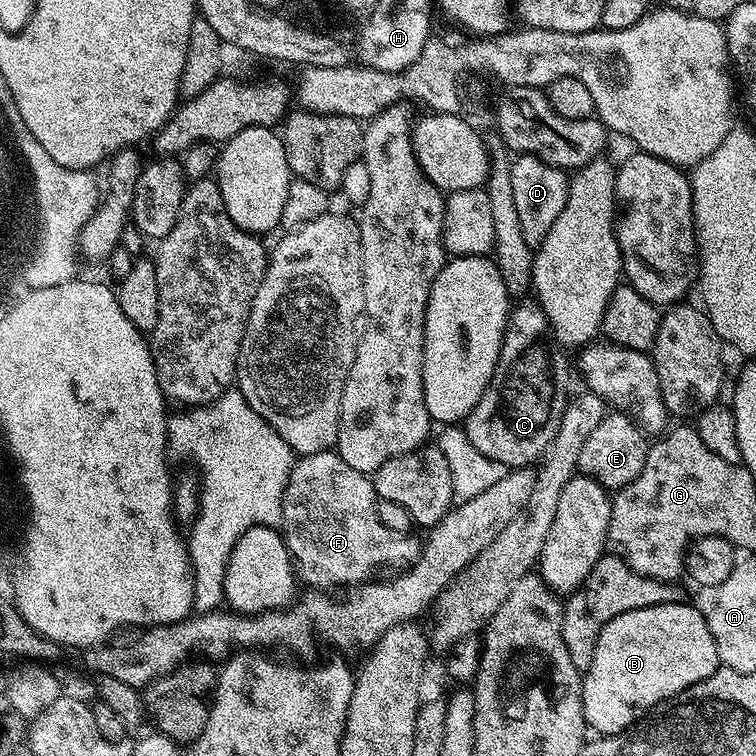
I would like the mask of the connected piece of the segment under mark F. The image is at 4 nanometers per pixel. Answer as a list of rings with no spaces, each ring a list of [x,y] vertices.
[[[335,450],[300,456],[293,463],[292,473],[286,482],[286,494],[282,498],[282,535],[293,558],[295,571],[303,583],[304,580],[308,583],[309,589],[344,590],[365,583],[371,572],[387,564],[404,566],[420,557],[421,541],[404,532],[395,532],[390,525],[384,524],[376,504],[378,497],[371,479],[365,473],[354,470],[354,466],[346,466]]]

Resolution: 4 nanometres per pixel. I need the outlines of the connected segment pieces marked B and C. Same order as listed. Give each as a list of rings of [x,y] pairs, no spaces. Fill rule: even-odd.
[[[688,603],[646,606],[606,622],[598,634],[594,662],[583,673],[584,722],[593,733],[613,736],[626,730],[663,700],[710,678],[721,667],[703,611]]]
[[[520,302],[520,304],[511,309],[508,313],[508,328],[504,331],[504,341],[500,347],[500,353],[498,354],[498,362],[496,363],[496,369],[494,374],[490,378],[490,382],[486,386],[486,390],[482,394],[482,398],[478,398],[478,406],[474,406],[474,410],[470,410],[468,419],[463,421],[462,427],[464,433],[470,438],[470,442],[474,442],[477,450],[482,450],[482,454],[486,454],[486,458],[494,458],[494,462],[502,462],[505,469],[511,470],[514,468],[527,468],[533,465],[536,461],[539,461],[543,457],[544,453],[548,451],[550,442],[554,438],[554,434],[558,430],[558,426],[562,422],[562,414],[564,408],[568,404],[570,399],[570,391],[568,392],[568,360],[565,349],[556,341],[556,335],[552,333],[552,327],[550,322],[546,318],[546,314],[540,308],[539,303],[531,302],[532,304],[524,304],[528,302]]]

